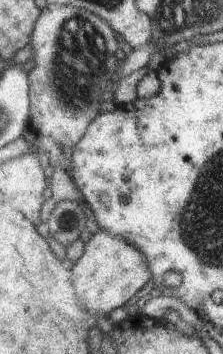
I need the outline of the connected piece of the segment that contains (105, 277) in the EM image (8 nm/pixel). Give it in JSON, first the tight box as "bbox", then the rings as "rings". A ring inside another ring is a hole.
{"bbox":[72,229,150,317],"rings":[[[102,229],[85,243],[83,254],[72,267],[72,277],[77,301],[94,317],[108,316],[114,309],[124,307],[150,279],[146,257],[128,242]]]}

